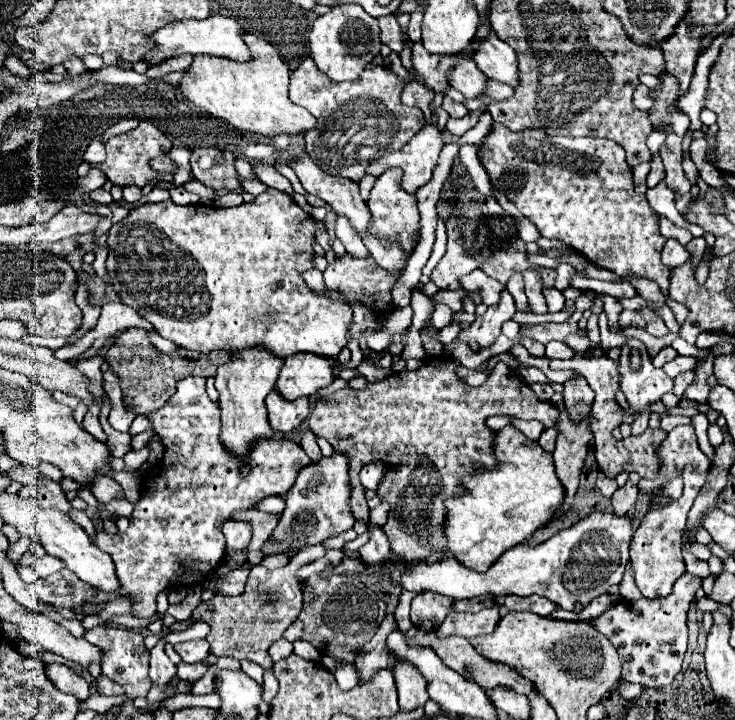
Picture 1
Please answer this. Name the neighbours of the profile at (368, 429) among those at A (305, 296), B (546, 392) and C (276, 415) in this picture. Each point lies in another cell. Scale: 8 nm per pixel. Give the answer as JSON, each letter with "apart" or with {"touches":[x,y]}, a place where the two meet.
{"A":"apart","B":{"touches":[536,395]},"C":{"touches":[308,414]}}

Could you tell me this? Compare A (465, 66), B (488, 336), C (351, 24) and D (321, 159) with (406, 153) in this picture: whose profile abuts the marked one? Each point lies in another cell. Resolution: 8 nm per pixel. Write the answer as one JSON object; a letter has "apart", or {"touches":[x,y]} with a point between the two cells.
{"A":"apart","B":"apart","C":"apart","D":{"touches":[394,149]}}

